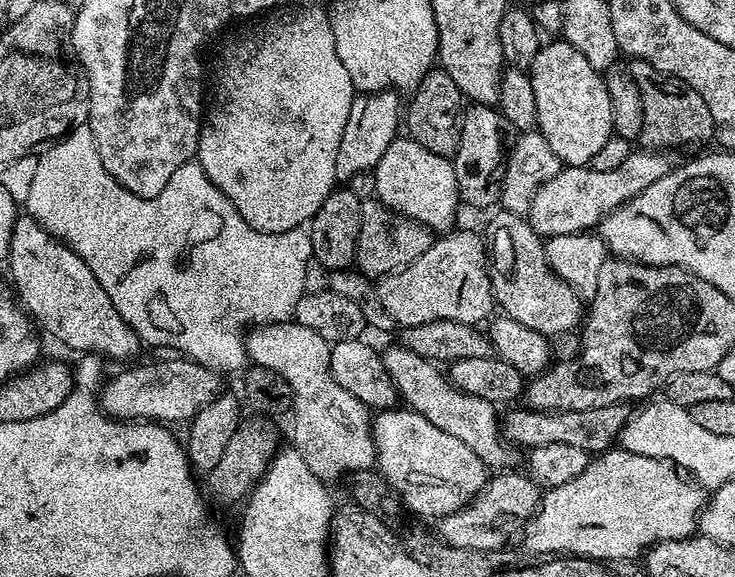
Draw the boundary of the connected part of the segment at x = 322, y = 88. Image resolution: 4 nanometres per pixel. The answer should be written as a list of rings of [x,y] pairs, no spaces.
[[[288,8],[285,12],[280,11],[276,10],[265,15],[259,21],[261,24],[257,28],[242,33],[237,40],[230,41],[217,54],[216,65],[213,68],[211,65],[210,68],[210,92],[211,95],[212,92],[216,95],[216,109],[213,112],[212,109],[205,111],[202,117],[200,137],[194,157],[195,162],[200,164],[206,174],[206,178],[210,178],[210,182],[214,182],[214,186],[218,186],[218,190],[222,190],[226,198],[230,198],[238,214],[242,214],[242,218],[246,218],[246,222],[259,232],[285,232],[295,228],[304,228],[314,218],[314,214],[318,214],[322,202],[326,202],[326,198],[337,187],[338,142],[342,142],[342,129],[346,127],[346,118],[350,118],[350,106],[354,95],[350,74],[346,74],[346,66],[338,58],[338,52],[335,49],[334,30],[331,29],[329,13],[324,8],[323,10],[320,8]]]

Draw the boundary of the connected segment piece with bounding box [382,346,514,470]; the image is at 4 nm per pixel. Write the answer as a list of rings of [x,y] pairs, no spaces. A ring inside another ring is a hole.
[[[403,346],[383,349],[386,374],[394,382],[399,399],[413,412],[422,414],[426,422],[434,422],[438,430],[446,430],[453,438],[459,440],[482,462],[492,470],[504,470],[509,467],[512,460],[513,445],[504,439],[502,420],[496,412],[497,405],[486,402],[486,398],[474,398],[474,394],[466,394],[458,386],[454,386],[447,375],[439,372],[437,365],[431,360],[414,354]]]

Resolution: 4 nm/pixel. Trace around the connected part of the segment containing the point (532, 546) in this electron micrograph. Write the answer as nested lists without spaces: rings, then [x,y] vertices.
[[[613,446],[607,452],[601,452],[595,458],[589,459],[586,470],[568,482],[562,482],[562,486],[547,489],[541,495],[540,506],[536,509],[536,515],[528,521],[522,533],[524,548],[528,552],[550,552],[546,554],[567,554],[569,557],[588,557],[598,560],[626,560],[635,561],[636,555],[643,553],[652,547],[653,544],[661,540],[684,540],[687,536],[693,535],[697,531],[700,512],[704,509],[706,503],[705,489],[701,488],[695,480],[689,478],[675,464],[668,460],[659,460],[658,458],[646,458],[642,454],[628,452],[625,448]]]

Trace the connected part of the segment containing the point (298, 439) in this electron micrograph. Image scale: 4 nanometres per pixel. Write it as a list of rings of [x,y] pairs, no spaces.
[[[295,322],[283,324],[265,324],[256,326],[247,333],[246,347],[249,361],[257,368],[278,370],[286,382],[290,382],[292,391],[292,440],[291,447],[302,454],[302,462],[310,466],[312,473],[325,482],[338,481],[345,474],[363,468],[371,469],[376,463],[376,443],[372,440],[373,413],[361,400],[354,398],[350,390],[338,386],[330,372],[330,345],[322,338],[322,334],[314,334],[306,326]]]

